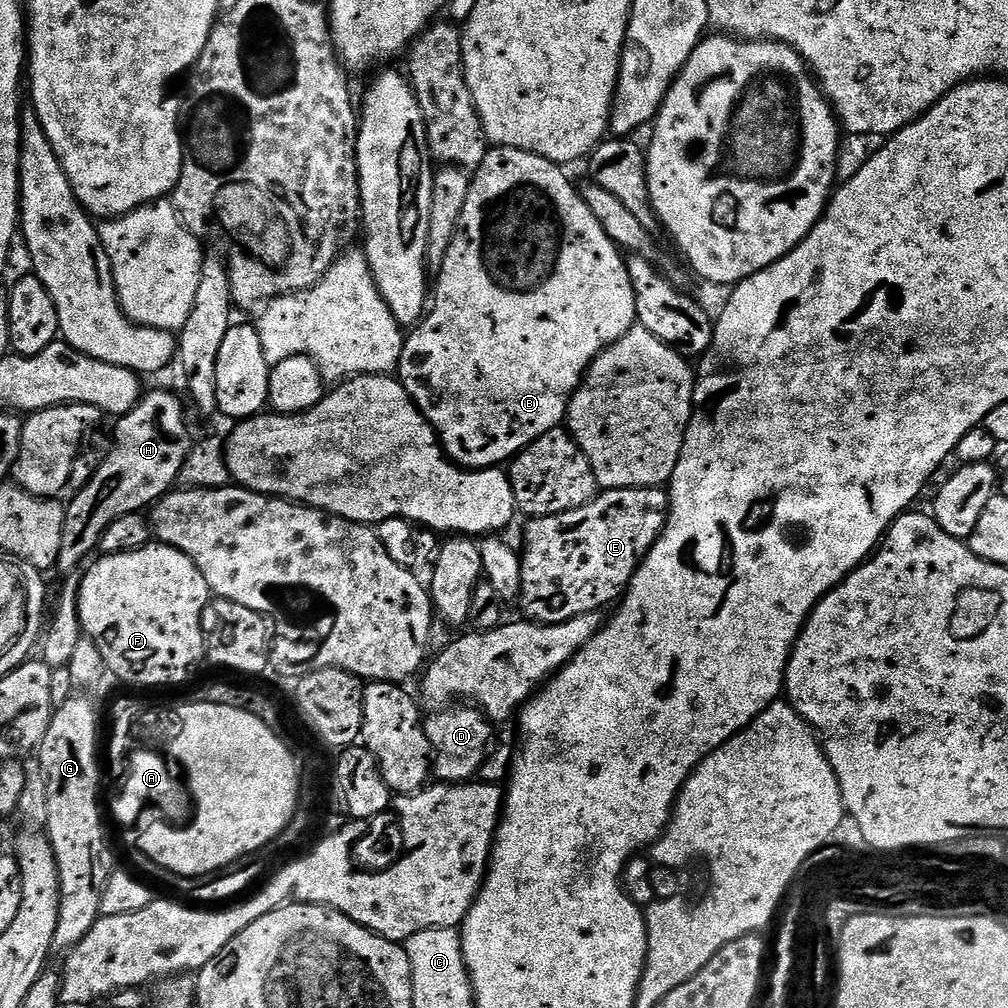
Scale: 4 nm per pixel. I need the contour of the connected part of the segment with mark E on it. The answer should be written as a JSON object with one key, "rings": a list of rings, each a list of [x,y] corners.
{"rings":[[[663,487],[610,488],[586,506],[529,519],[520,556],[518,607],[529,621],[561,624],[587,612],[600,612],[607,604],[615,605],[666,521],[668,493]]]}

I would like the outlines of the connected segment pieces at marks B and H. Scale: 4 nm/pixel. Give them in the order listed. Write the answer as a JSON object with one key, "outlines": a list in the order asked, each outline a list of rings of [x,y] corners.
{"outlines":[[[[489,147],[484,161],[471,177],[472,185],[466,194],[466,206],[462,206],[462,218],[446,250],[444,261],[440,263],[440,277],[437,280],[435,277],[434,280],[434,295],[431,297],[430,307],[420,323],[407,333],[404,342],[398,365],[398,379],[415,402],[418,411],[436,429],[445,456],[465,470],[507,465],[526,446],[542,438],[542,434],[561,427],[565,423],[572,395],[580,387],[584,373],[588,371],[592,361],[604,349],[618,342],[618,338],[622,338],[636,324],[634,286],[630,286],[625,257],[606,234],[606,230],[602,230],[602,222],[594,218],[590,206],[586,206],[586,202],[580,197],[577,185],[572,185],[564,172],[567,171],[561,165],[533,152]]],[[[145,391],[139,402],[124,416],[119,417],[115,424],[116,433],[111,433],[107,458],[102,462],[102,466],[98,466],[95,474],[88,479],[88,483],[77,491],[80,493],[72,501],[67,501],[62,526],[61,552],[57,556],[55,565],[57,569],[62,570],[61,573],[75,573],[76,567],[80,563],[83,565],[93,555],[92,551],[95,553],[99,549],[100,539],[110,526],[110,522],[131,512],[143,513],[151,509],[157,500],[173,491],[174,485],[180,479],[182,466],[188,461],[190,451],[188,424],[184,421],[184,408],[174,393]]]]}

